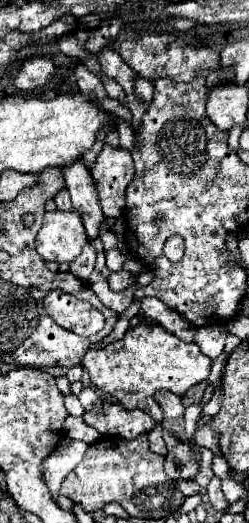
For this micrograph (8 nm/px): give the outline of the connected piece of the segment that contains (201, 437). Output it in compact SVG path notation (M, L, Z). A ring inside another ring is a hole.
M209 424L204 425L195 433L195 443L198 446L206 446L206 448L210 448L210 450L218 450L218 438L220 438L220 434L211 428Z

